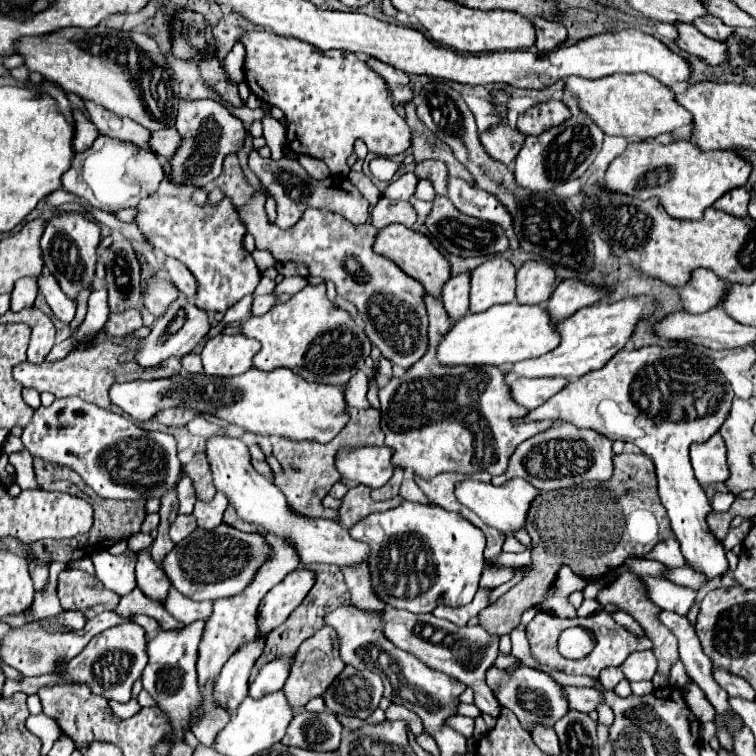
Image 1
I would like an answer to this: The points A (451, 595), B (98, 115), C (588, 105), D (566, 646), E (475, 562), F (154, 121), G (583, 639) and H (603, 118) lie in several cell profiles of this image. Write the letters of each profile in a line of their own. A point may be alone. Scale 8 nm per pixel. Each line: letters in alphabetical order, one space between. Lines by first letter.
A E
B
C H
D G
F

